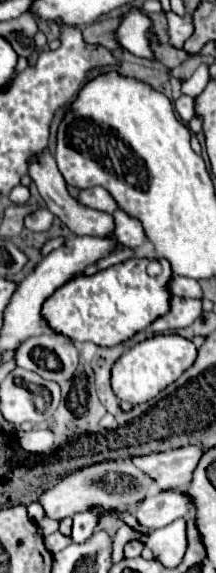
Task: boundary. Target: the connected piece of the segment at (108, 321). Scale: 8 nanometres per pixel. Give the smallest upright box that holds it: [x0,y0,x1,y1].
[42,258,172,346]

